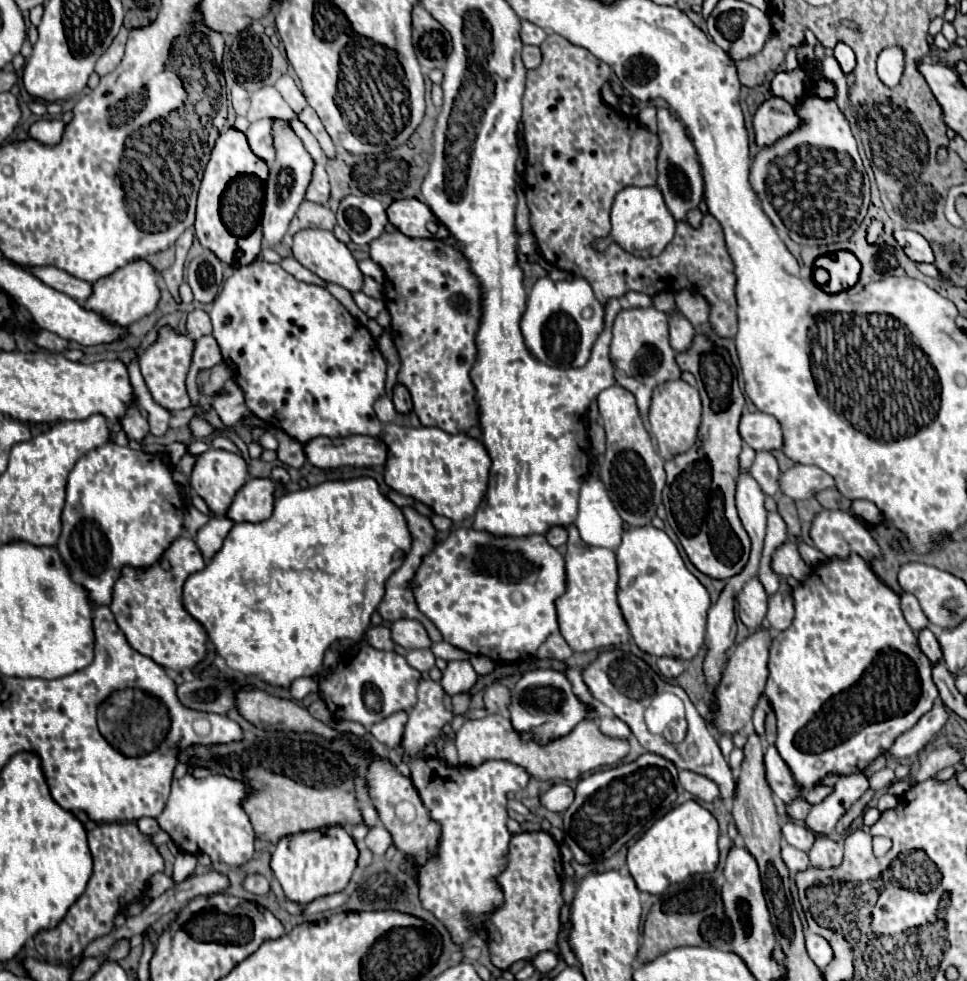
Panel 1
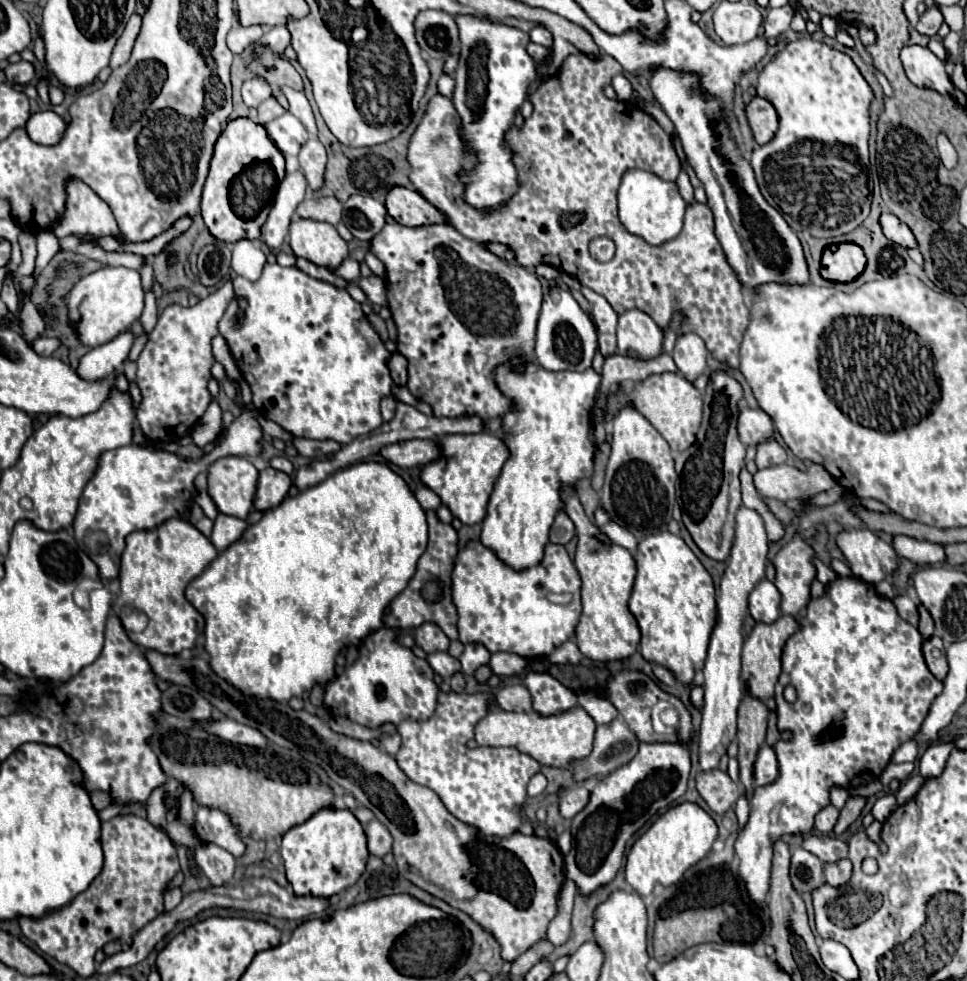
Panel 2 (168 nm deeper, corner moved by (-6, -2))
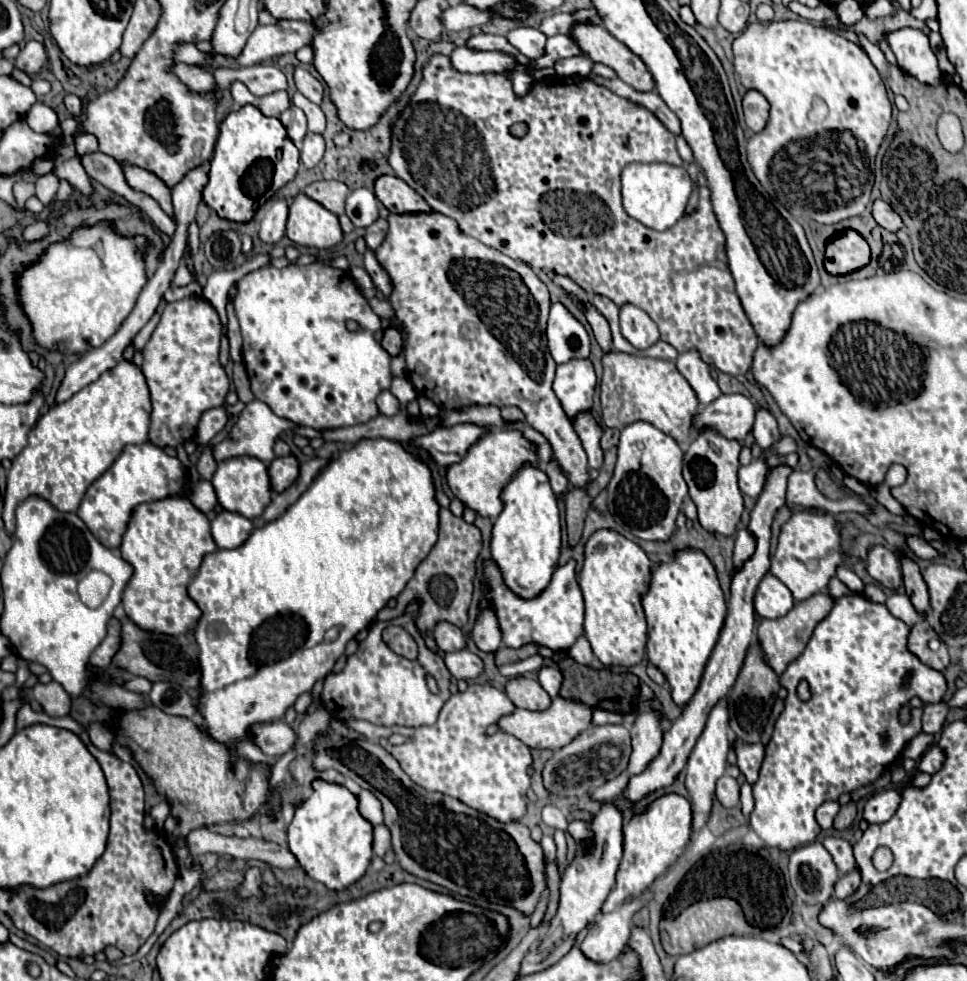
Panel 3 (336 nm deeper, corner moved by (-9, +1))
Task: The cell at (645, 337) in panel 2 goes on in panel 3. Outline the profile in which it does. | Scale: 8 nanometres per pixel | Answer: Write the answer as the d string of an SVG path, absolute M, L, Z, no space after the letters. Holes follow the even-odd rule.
M636 305L620 307L620 329L624 339L630 341L636 349L648 349L660 339L656 323Z

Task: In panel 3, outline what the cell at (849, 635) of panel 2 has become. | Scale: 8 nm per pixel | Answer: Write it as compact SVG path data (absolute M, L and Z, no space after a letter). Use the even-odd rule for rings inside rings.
M860 593L844 595L834 601L830 613L816 625L802 655L782 673L780 685L786 687L788 697L784 701L784 711L776 719L774 735L766 745L760 777L752 785L756 807L750 813L750 827L764 841L764 847L792 851L804 843L812 843L820 833L820 825L814 821L816 809L826 801L838 801L842 793L852 793L876 781L890 763L898 759L908 741L922 733L920 719L924 705L942 701L946 679L940 671L924 665L910 653L908 635L910 627L896 619L886 605L874 603ZM802 679L810 685L808 701L802 701L796 693ZM908 703L912 703L910 721L904 725L900 723L900 709Z

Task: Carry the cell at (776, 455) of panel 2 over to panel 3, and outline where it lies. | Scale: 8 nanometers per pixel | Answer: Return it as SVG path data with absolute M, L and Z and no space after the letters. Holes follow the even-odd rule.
M758 409L752 435L754 435L754 439L756 439L756 443L760 445L762 451L770 451L778 443L780 433L778 433L778 423L772 417L772 413L768 413L764 409Z

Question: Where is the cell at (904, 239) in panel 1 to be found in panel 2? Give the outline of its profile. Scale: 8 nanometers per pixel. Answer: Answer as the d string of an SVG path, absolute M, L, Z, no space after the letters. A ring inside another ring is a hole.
M883 212L881 218L881 228L883 228L883 234L895 242L895 244L901 244L905 248L915 248L917 242L915 242L915 236L913 232L909 230L909 226L905 226L905 222L901 222L897 216L893 216L891 212Z

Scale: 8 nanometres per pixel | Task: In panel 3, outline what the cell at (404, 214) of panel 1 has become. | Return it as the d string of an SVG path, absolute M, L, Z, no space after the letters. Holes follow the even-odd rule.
M394 175L380 177L376 181L374 193L390 213L412 215L430 211L430 205L410 185L406 185L400 177Z

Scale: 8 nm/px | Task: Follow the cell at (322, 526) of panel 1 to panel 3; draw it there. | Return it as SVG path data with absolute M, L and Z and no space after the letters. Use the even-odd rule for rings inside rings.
M364 439L364 443L358 443L356 447L342 451L320 475L312 481L312 485L304 491L304 495L292 503L284 515L278 519L264 523L262 527L256 527L248 541L238 549L218 549L204 557L200 571L188 585L188 595L194 599L194 603L202 611L202 619L196 627L196 643L200 647L200 667L202 667L202 687L200 687L200 715L204 719L206 731L220 743L232 743L236 739L248 739L246 729L252 723L268 723L276 717L282 717L288 707L294 705L298 695L312 691L314 683L328 675L336 663L336 659L344 653L344 647L350 639L354 639L362 629L366 629L374 619L376 613L394 597L400 595L400 591L406 587L406 583L412 579L416 567L426 559L428 551L438 539L438 503L434 499L434 483L430 469L418 461L414 455L410 455L400 443L392 443L388 439ZM330 627L338 627L340 633L334 641L326 643L324 633Z

